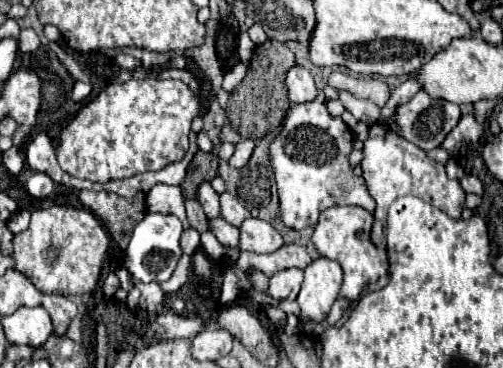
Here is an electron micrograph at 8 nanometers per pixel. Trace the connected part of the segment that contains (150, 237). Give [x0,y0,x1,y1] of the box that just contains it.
[125,213,183,283]

